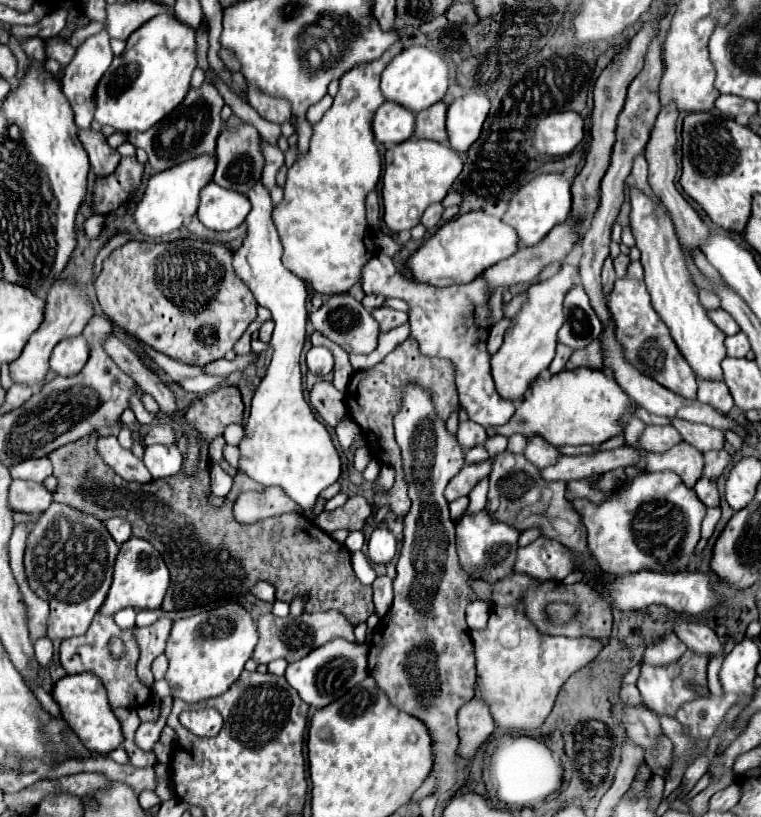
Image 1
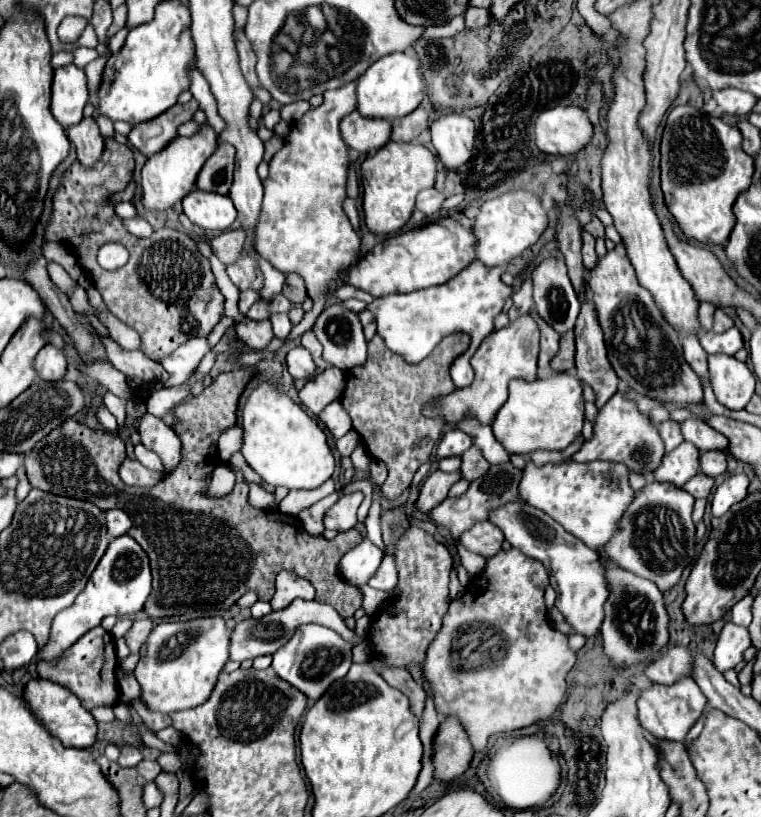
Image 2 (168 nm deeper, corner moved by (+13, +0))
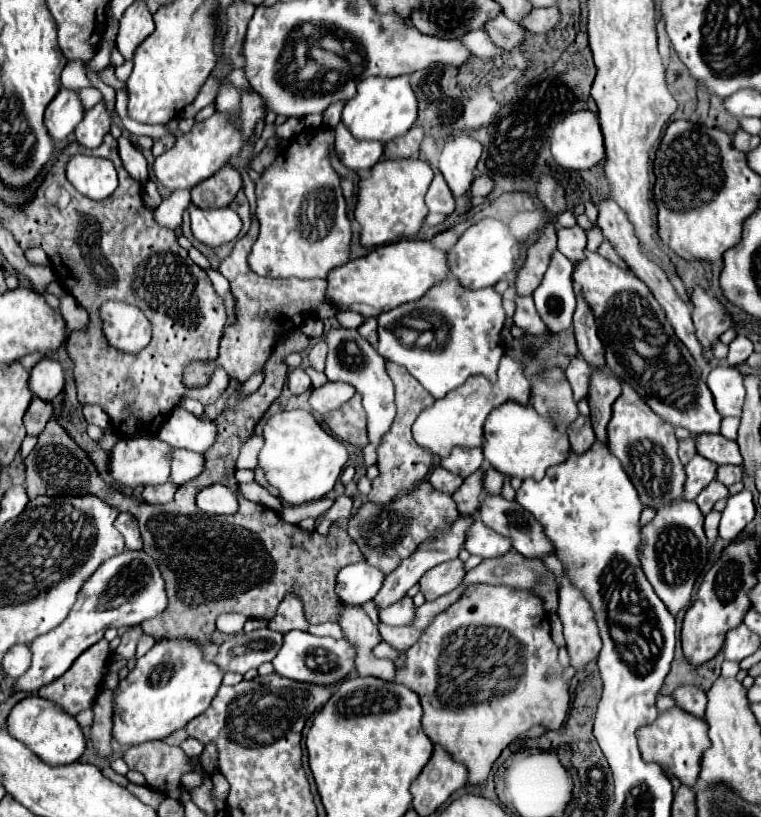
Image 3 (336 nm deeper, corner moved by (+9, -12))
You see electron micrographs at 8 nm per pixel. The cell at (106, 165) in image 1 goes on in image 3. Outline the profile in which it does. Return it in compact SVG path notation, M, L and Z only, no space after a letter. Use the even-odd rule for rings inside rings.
M99 102L95 108L85 110L83 122L75 128L75 140L85 148L95 150L101 146L103 136L109 132L109 126L111 126L111 120L109 120L105 102Z

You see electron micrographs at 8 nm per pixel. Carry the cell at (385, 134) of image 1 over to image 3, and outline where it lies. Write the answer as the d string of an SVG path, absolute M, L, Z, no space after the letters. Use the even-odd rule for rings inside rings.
M339 122L335 128L335 148L341 162L353 172L373 168L373 164L377 164L383 156L383 142L357 140L343 122Z

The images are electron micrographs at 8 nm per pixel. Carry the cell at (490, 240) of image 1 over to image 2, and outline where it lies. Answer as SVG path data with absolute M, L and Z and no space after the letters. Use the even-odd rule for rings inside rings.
M441 218L377 244L357 264L345 268L341 272L341 280L363 292L369 292L373 298L439 286L457 276L473 260L473 246L475 236L471 228L463 228L451 218Z

